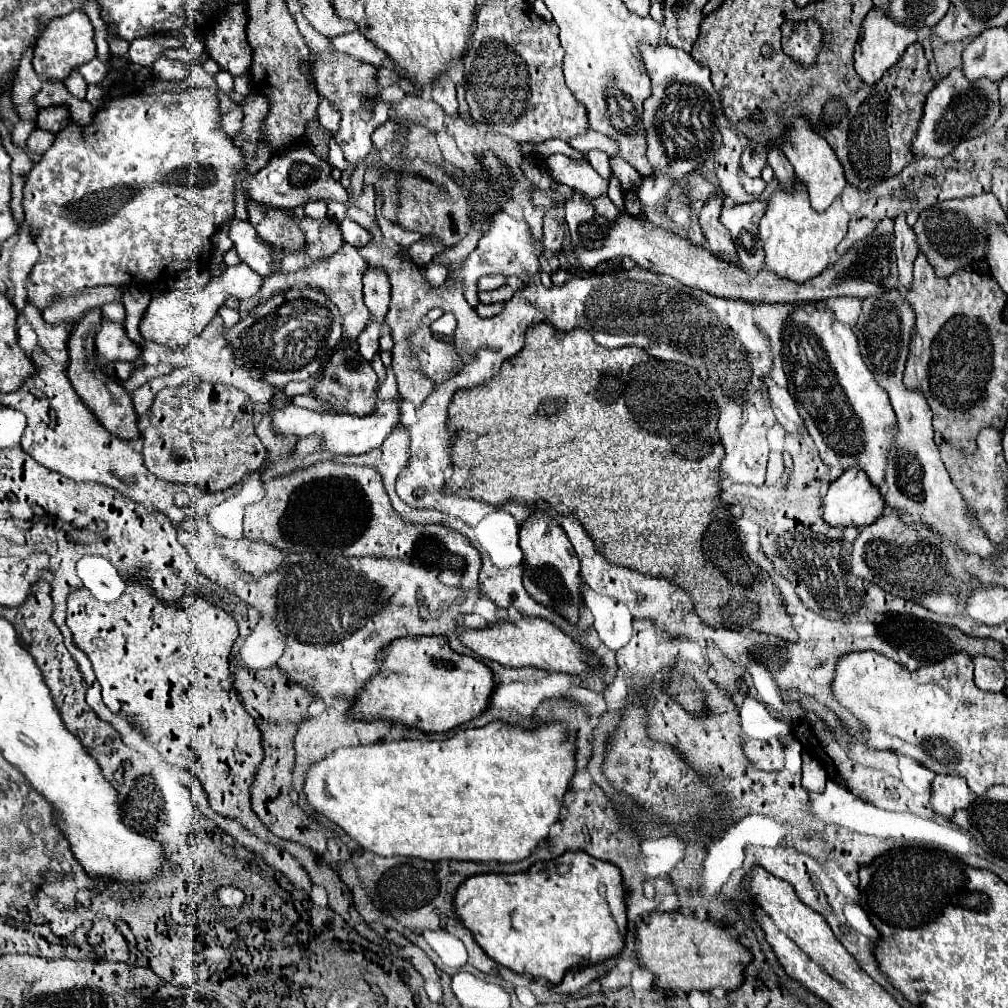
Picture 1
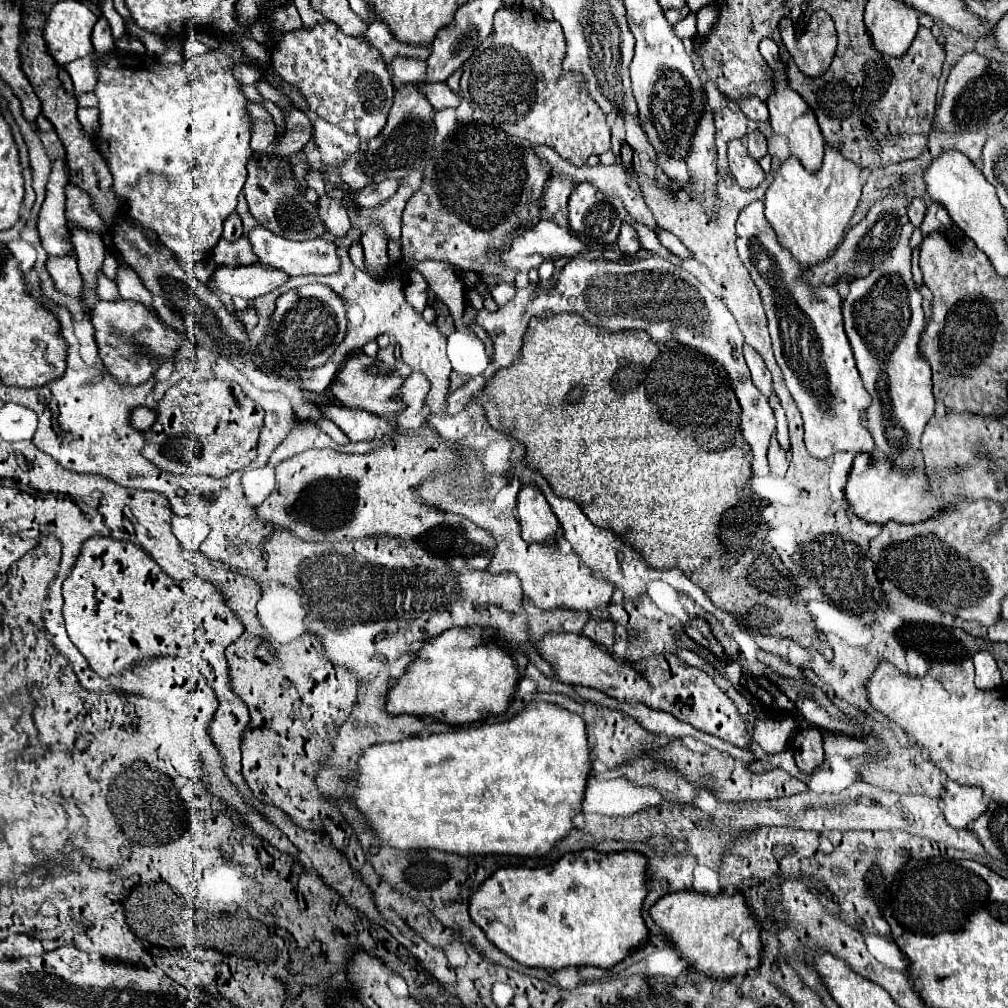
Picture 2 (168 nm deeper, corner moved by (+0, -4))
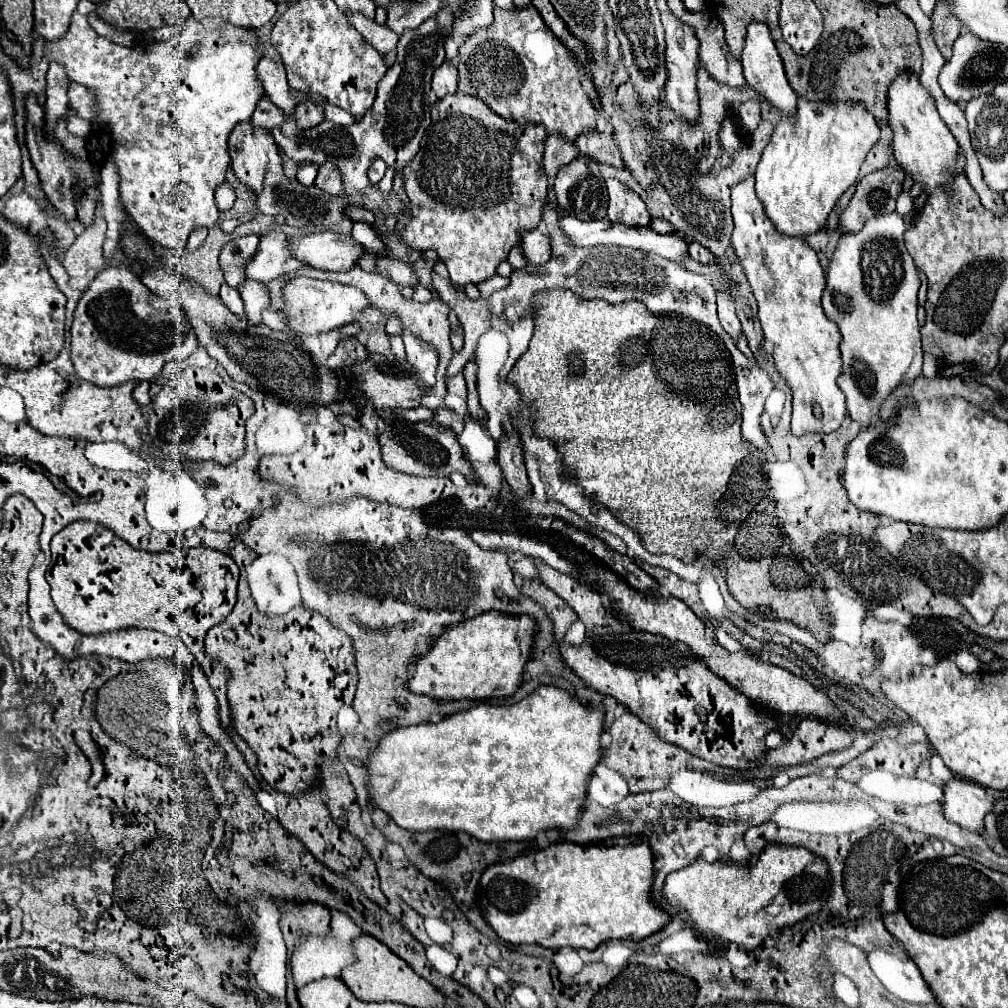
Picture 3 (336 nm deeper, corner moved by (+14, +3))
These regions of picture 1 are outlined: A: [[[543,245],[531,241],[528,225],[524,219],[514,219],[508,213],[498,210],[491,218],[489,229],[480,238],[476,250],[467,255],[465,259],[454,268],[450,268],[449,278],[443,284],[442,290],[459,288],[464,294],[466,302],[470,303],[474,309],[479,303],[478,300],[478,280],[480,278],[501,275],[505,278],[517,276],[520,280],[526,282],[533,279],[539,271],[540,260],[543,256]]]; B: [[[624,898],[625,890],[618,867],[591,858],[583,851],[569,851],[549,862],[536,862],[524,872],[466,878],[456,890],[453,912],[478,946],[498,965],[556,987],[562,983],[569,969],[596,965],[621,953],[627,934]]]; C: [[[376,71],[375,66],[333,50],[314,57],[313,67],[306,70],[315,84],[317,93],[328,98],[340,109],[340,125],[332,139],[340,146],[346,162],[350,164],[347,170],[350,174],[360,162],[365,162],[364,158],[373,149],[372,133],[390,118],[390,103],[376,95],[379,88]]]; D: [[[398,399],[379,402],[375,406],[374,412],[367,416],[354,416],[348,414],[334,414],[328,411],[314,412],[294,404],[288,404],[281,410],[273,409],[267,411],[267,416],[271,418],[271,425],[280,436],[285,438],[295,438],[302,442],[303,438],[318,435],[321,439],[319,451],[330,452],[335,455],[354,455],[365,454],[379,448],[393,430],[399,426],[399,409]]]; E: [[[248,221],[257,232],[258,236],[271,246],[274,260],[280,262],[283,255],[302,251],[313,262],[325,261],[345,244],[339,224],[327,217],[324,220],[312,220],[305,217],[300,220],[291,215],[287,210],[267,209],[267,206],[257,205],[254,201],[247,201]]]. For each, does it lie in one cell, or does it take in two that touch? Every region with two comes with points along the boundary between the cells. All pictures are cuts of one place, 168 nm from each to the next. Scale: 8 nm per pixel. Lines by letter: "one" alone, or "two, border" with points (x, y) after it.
A: one
B: one
C: one
D: one
E: two, border (299, 220), (298, 228), (302, 232), (303, 241), (302, 251)

